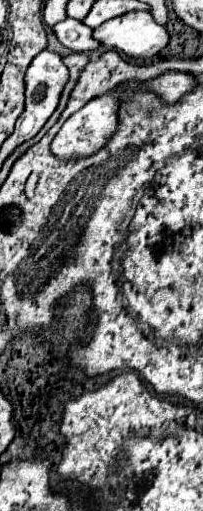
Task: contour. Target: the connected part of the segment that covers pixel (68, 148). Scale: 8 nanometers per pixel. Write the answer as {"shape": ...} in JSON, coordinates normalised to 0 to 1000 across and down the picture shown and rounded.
{"shape":[[[493,190],[453,194],[433,205],[414,205],[394,217],[374,217],[286,256],[286,264],[256,276],[256,299],[296,311],[365,311],[365,307],[433,307],[473,299],[512,280],[562,264],[581,233],[571,233],[581,194],[562,190]]]}

